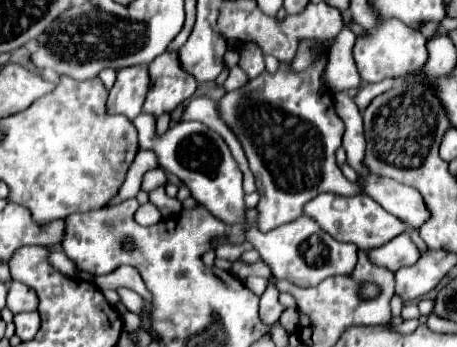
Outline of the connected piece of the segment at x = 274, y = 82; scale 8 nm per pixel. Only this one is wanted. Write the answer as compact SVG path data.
M301 42L301 50L297 52L297 58L291 66L281 64L277 74L263 72L249 80L243 88L227 92L219 102L221 118L225 118L229 128L237 134L247 154L251 172L255 174L257 192L261 196L257 202L257 228L261 232L269 232L281 224L293 222L301 216L303 206L321 192L333 192L339 196L361 192L359 184L349 182L335 162L335 150L341 146L345 124L335 112L331 90L321 82L321 72L327 62L327 48L331 44L333 42L327 42L325 50L315 54L315 42Z

